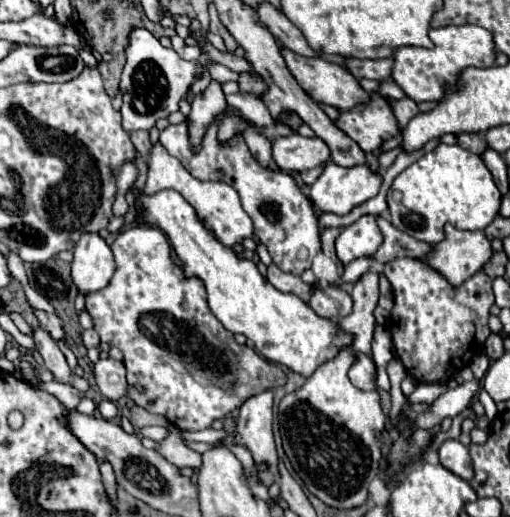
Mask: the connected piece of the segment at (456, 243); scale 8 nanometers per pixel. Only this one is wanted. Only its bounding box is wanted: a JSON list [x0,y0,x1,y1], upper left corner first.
[425,225,493,287]

